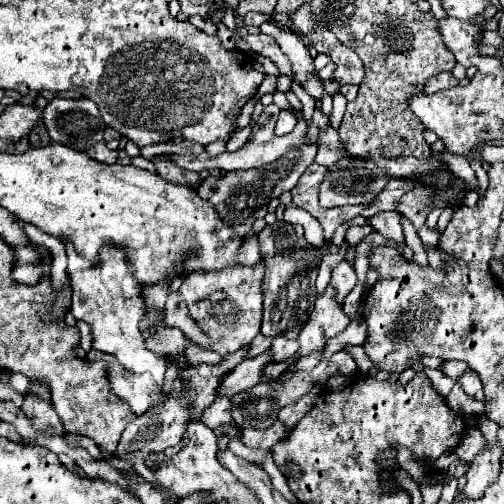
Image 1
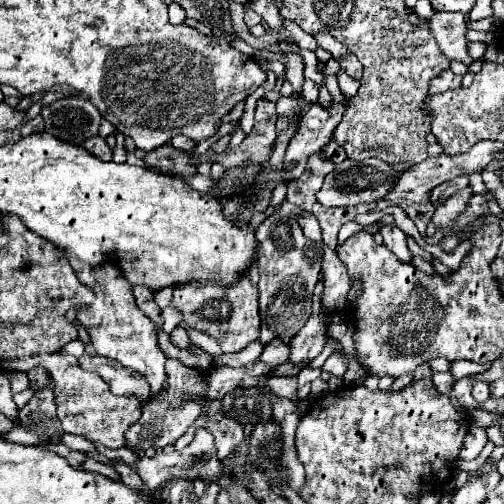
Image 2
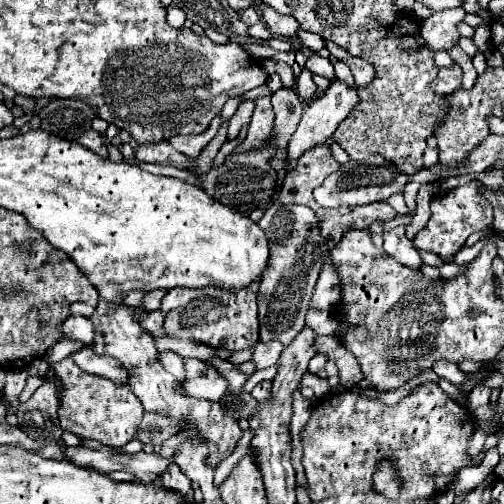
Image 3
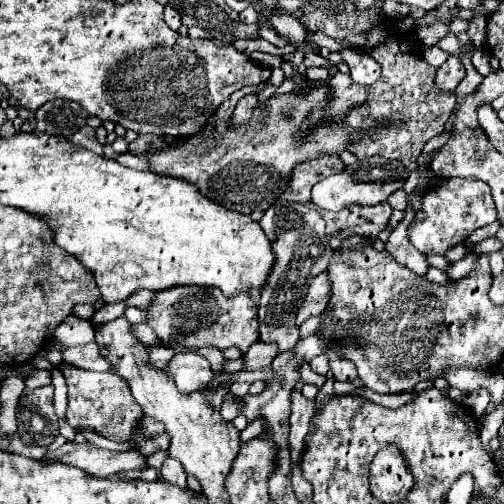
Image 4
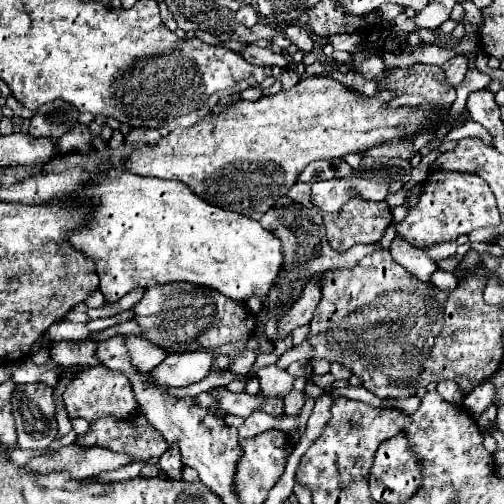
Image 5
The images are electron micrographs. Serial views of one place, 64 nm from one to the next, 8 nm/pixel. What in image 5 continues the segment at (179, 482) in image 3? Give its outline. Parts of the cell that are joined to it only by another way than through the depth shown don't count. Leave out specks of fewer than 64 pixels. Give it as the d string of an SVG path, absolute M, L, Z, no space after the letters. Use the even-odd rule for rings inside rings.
M166 450L162 456L160 456L160 472L166 476L166 478L172 478L172 480L182 480L182 464L180 464L180 456L176 456L176 452Z

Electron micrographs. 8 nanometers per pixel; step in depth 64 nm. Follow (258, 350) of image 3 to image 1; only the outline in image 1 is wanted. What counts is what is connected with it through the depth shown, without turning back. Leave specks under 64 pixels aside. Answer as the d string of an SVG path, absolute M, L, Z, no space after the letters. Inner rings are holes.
M276 336L274 342L272 342L270 352L274 356L274 362L288 360L290 356L294 356L298 352L298 340L290 340L290 338L284 338L284 336Z

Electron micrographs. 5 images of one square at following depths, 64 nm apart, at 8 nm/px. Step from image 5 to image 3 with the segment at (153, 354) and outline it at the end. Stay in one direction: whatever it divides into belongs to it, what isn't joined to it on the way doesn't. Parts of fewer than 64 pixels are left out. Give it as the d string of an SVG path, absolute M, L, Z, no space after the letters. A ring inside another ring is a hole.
M162 352L160 362L164 364L164 369L172 374L177 384L182 384L182 380L184 380L184 360L174 352Z

